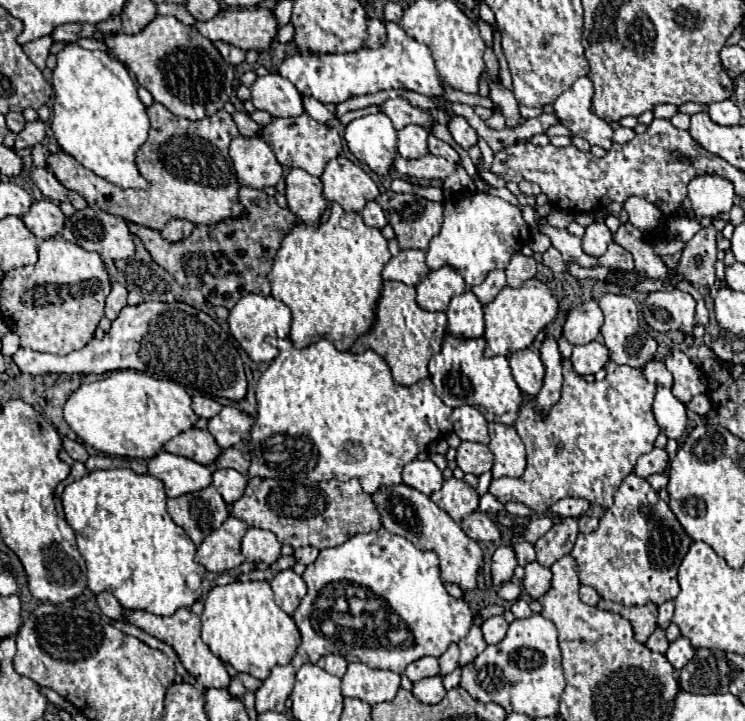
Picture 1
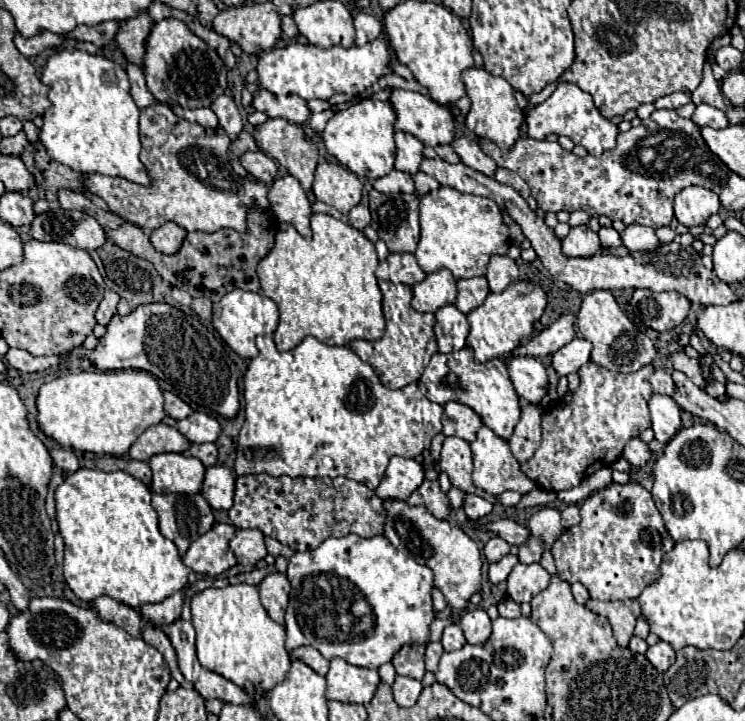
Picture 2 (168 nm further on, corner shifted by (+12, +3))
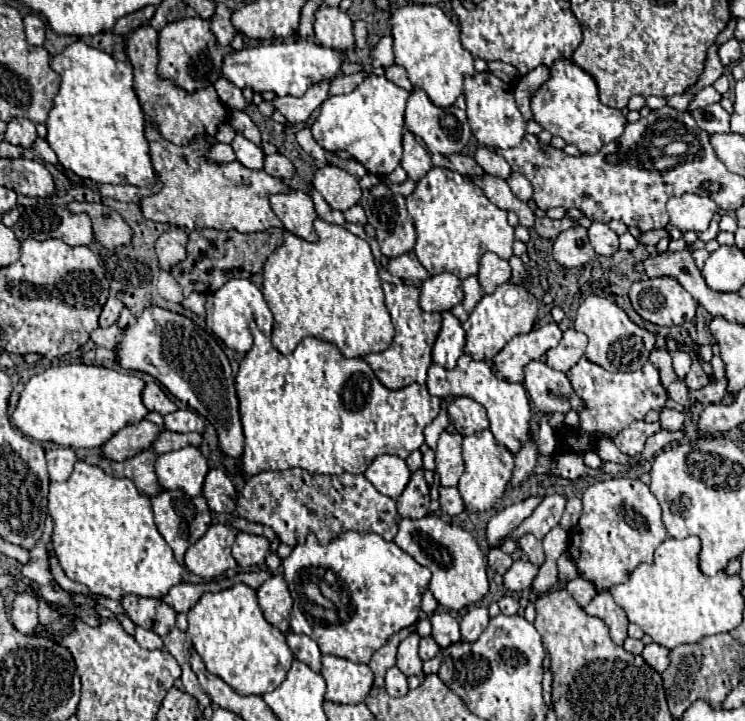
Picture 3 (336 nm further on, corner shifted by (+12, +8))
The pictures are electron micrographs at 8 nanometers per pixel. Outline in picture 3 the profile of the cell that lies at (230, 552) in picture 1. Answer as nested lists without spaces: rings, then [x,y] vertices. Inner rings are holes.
[[[212,524],[206,534],[186,550],[186,568],[206,580],[224,574],[228,568],[236,568],[236,560],[230,552],[234,536],[234,528],[226,524]]]

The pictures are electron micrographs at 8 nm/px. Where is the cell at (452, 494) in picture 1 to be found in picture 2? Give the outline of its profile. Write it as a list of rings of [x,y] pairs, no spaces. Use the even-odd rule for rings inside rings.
[[[424,481],[406,501],[408,505],[424,505],[436,519],[446,519],[450,513],[448,497],[440,491],[438,481]]]

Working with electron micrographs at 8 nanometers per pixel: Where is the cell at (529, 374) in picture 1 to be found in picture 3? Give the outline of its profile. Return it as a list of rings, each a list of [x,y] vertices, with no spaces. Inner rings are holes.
[[[532,360],[524,366],[522,384],[540,412],[578,412],[582,408],[582,400],[574,394],[566,374],[552,370],[548,364],[540,360]]]

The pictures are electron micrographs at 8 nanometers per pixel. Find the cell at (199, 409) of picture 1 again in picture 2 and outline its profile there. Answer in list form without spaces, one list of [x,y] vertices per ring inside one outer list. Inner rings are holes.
[[[164,391],[164,411],[166,411],[166,415],[170,415],[174,419],[184,419],[192,413],[192,409],[178,395],[174,395],[170,391]]]

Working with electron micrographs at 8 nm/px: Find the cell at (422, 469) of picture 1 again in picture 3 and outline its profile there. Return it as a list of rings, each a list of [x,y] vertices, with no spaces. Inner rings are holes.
[[[394,454],[378,456],[364,472],[364,476],[374,484],[374,488],[380,494],[390,496],[392,500],[398,500],[398,496],[404,492],[408,480],[410,480],[410,474],[412,472],[410,472],[406,460],[402,460],[400,456],[394,456]]]

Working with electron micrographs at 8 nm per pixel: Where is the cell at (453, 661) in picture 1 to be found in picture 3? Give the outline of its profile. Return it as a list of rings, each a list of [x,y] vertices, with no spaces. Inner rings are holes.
[[[426,636],[420,640],[420,658],[422,660],[430,660],[440,652],[440,646],[436,644],[436,640],[432,636]]]

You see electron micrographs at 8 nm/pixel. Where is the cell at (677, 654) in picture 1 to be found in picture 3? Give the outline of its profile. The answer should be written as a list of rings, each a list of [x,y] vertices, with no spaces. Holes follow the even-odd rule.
[[[652,642],[652,644],[648,644],[644,650],[642,650],[642,658],[656,670],[656,672],[664,672],[666,668],[668,668],[668,664],[670,664],[670,650],[666,648],[666,646],[662,646],[662,644],[656,644],[656,642]]]

